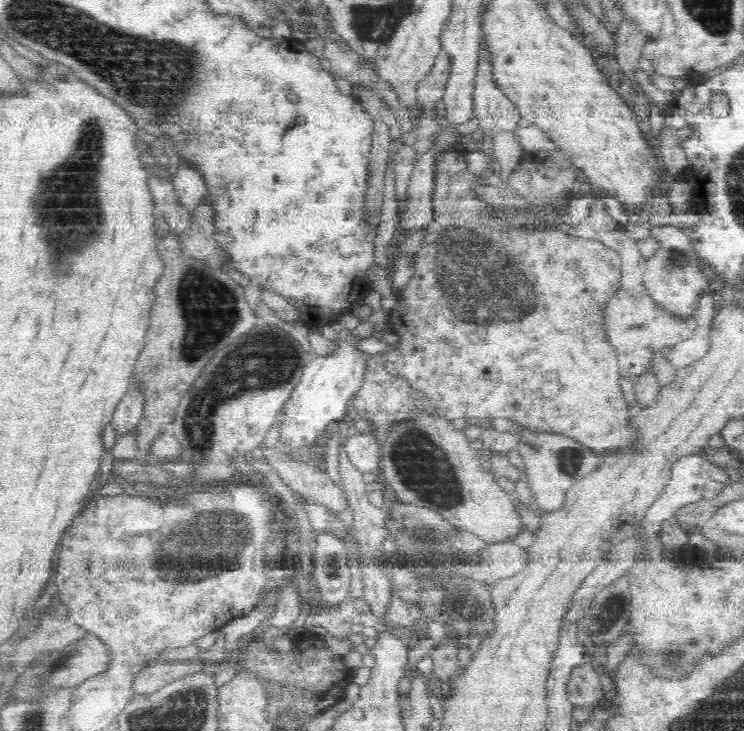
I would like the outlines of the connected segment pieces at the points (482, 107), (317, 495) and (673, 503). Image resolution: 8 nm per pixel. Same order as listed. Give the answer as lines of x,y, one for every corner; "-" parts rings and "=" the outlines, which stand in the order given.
483,31
478,48
478,68
475,82
474,103
474,115
480,120
479,131
486,132
486,134
492,134
497,130
510,130
510,128
514,128
516,120
520,118
520,116
518,116
519,111
514,105
514,102
507,98
507,94
504,94
504,91
500,89
496,82
489,41
487,40
487,36
484,36
=
266,447
267,462
276,470
280,480
300,494
302,502
328,505
339,513
346,509
348,500
344,500
344,493
332,484
331,479
324,472
320,472
311,463
302,463
290,455
282,454
276,447
=
700,456
682,457
680,460
676,460
672,465
670,482
661,492
660,498
652,503
652,506
647,511
645,520
642,521
640,529
647,528
649,536
656,537
656,534
661,530
663,522
670,517
674,517
677,510
701,499
702,490
705,488
707,482
724,482
726,480
726,474
718,473
716,470
720,470
720,467

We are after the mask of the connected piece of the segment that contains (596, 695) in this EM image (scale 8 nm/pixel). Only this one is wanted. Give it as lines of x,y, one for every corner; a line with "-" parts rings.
582,663
574,666
565,682
564,698
571,706
588,706
602,698
599,675
592,664

